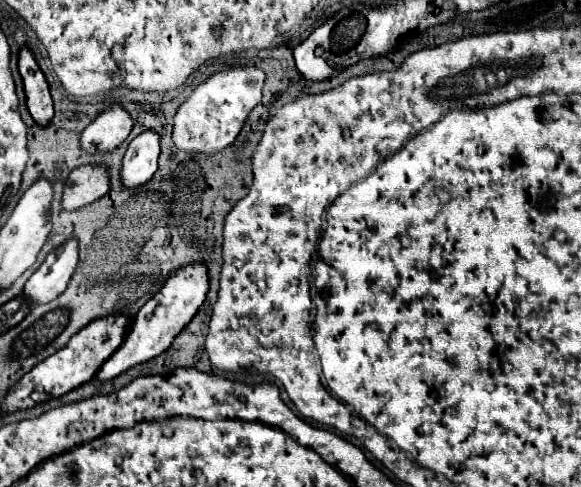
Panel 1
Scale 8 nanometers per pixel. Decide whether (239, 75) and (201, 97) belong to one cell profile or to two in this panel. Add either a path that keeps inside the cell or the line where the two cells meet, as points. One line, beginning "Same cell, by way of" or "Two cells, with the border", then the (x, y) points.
Same cell, by way of (220, 92), (202, 93)

